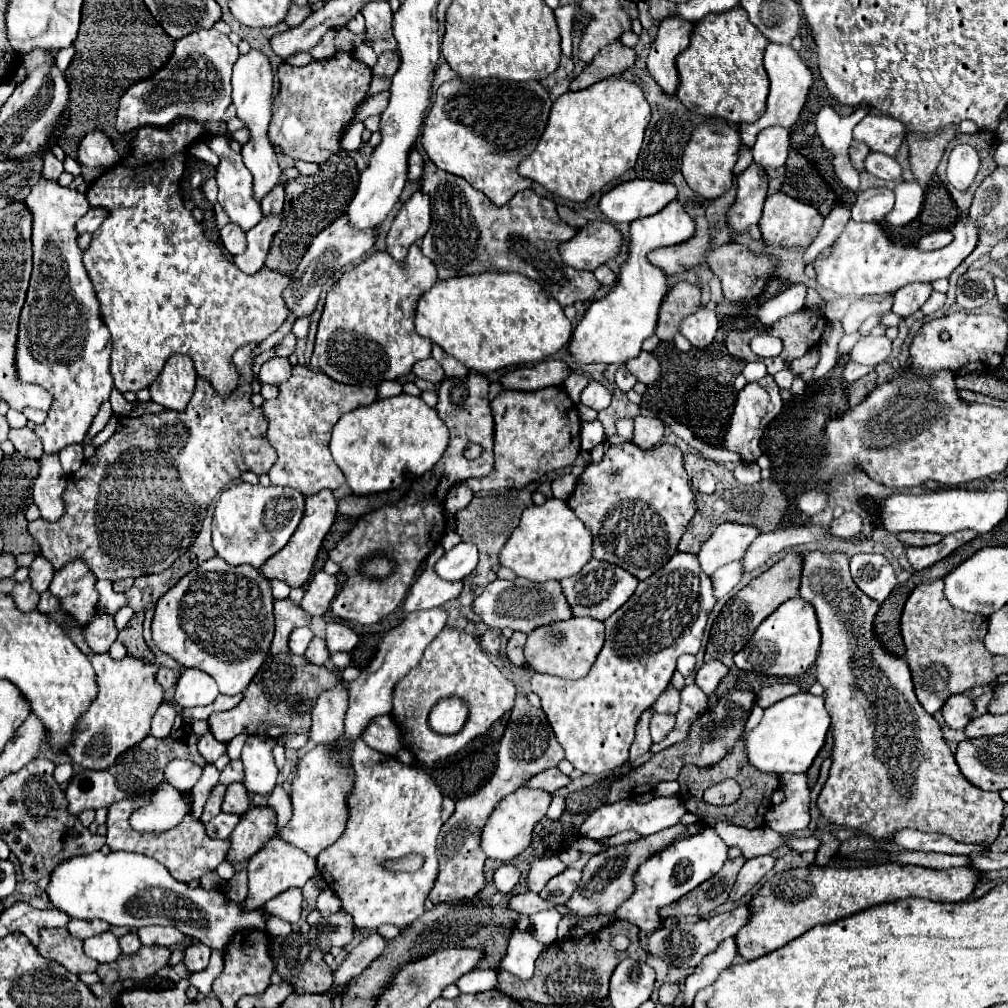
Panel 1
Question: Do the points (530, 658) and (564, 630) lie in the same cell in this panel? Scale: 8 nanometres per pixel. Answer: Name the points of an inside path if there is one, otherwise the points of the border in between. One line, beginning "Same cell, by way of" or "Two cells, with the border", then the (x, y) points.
Same cell, by way of (546, 639)

